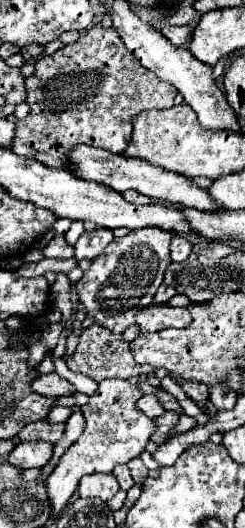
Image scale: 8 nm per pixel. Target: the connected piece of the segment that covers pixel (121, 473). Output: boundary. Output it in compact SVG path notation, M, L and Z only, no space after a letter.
M117 466L117 470L113 470L113 476L117 478L121 490L129 490L133 486L133 478L131 478L127 466Z

